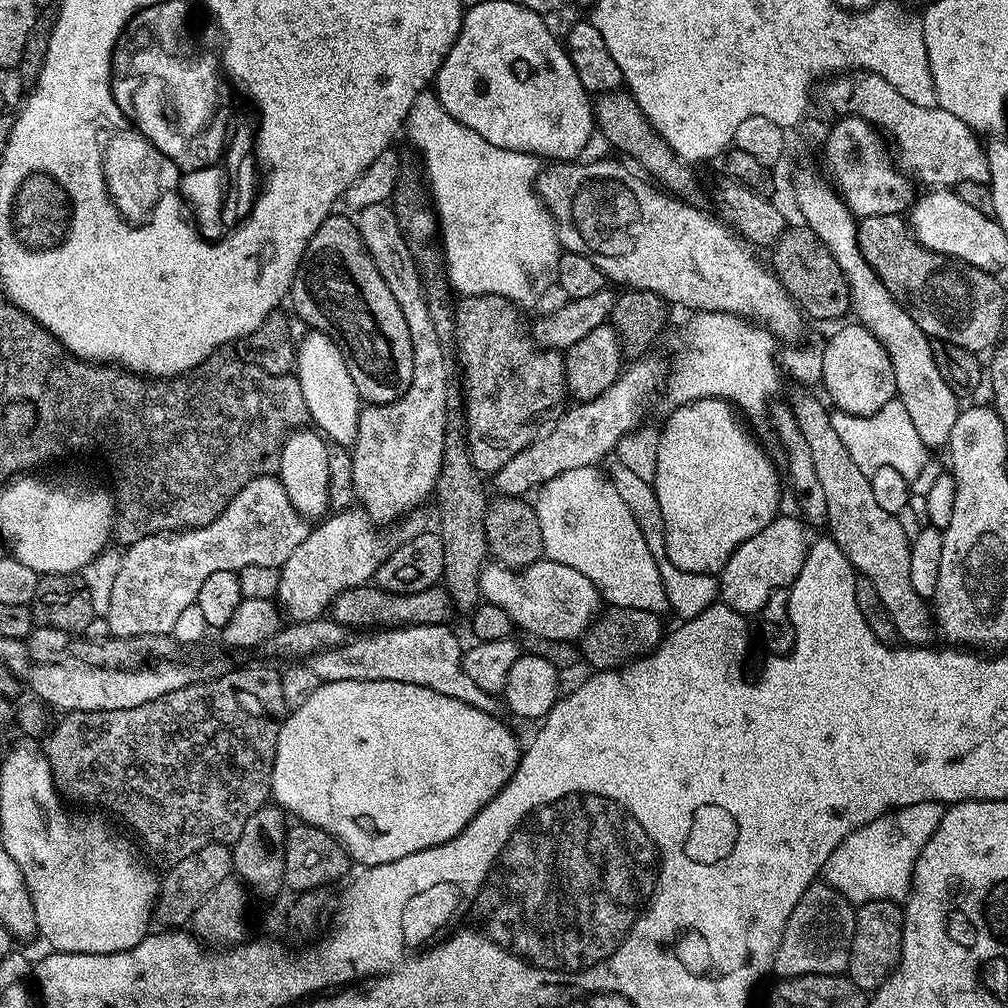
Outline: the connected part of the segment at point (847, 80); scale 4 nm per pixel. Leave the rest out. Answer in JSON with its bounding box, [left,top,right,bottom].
[824,71,988,186]

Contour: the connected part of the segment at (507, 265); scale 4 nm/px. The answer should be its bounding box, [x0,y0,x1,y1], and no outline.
[406,90,562,306]

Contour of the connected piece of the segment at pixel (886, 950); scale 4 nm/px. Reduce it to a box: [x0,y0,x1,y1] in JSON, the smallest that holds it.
[848,900,904,988]

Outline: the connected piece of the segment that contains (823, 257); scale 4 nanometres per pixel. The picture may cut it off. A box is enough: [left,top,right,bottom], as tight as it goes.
[770,226,852,321]

